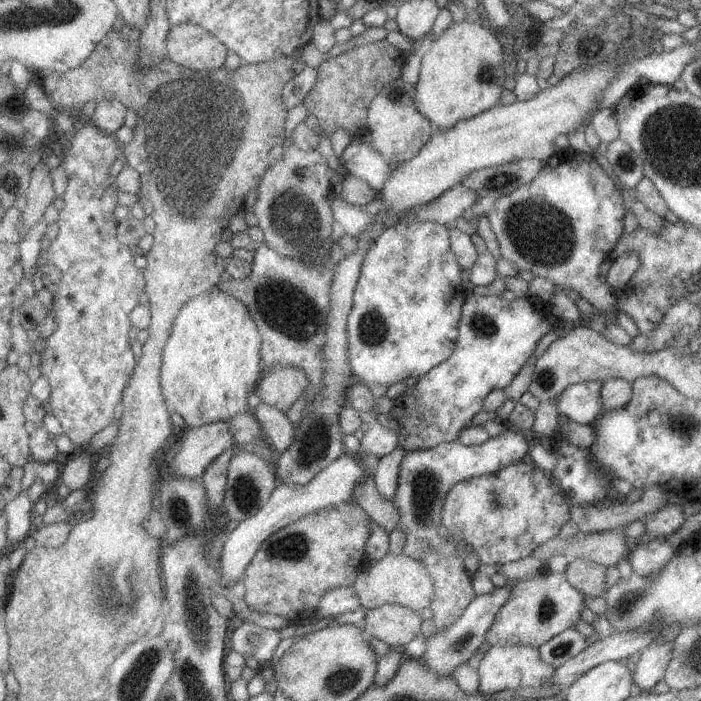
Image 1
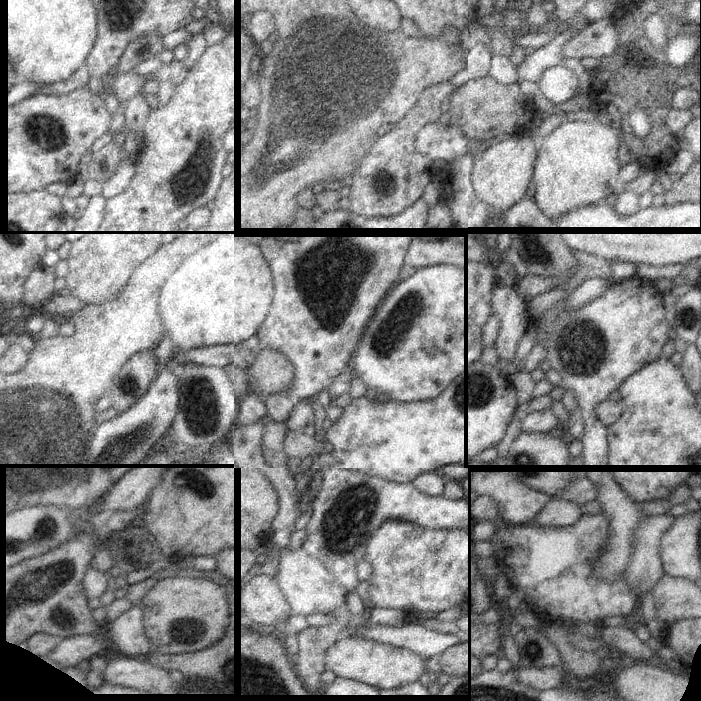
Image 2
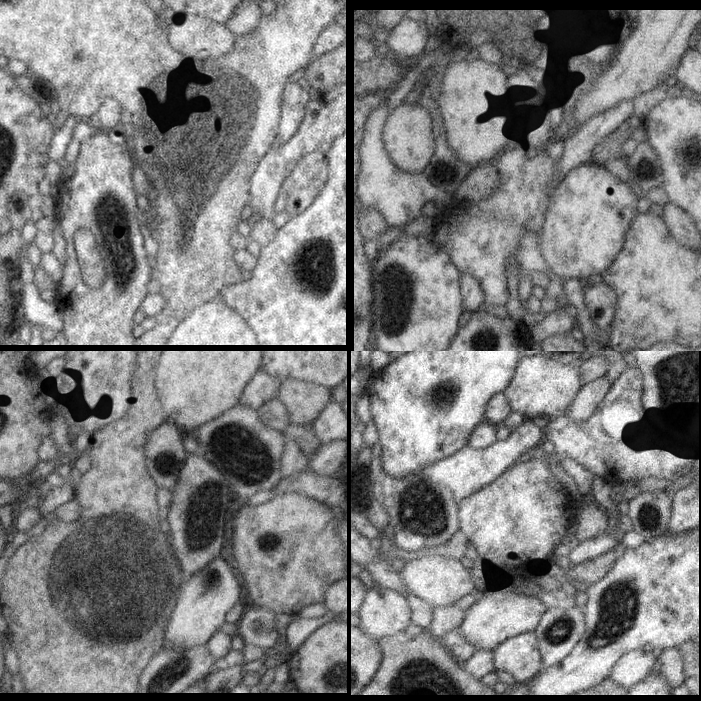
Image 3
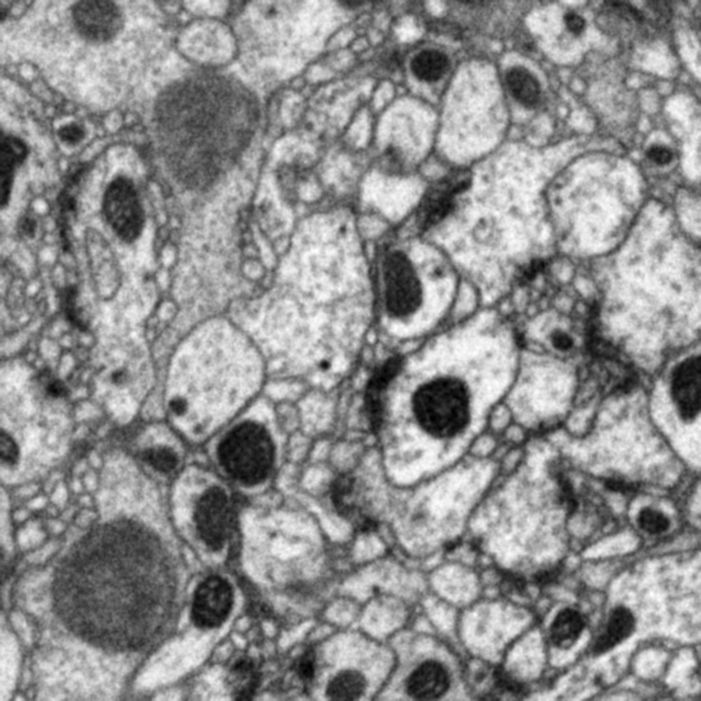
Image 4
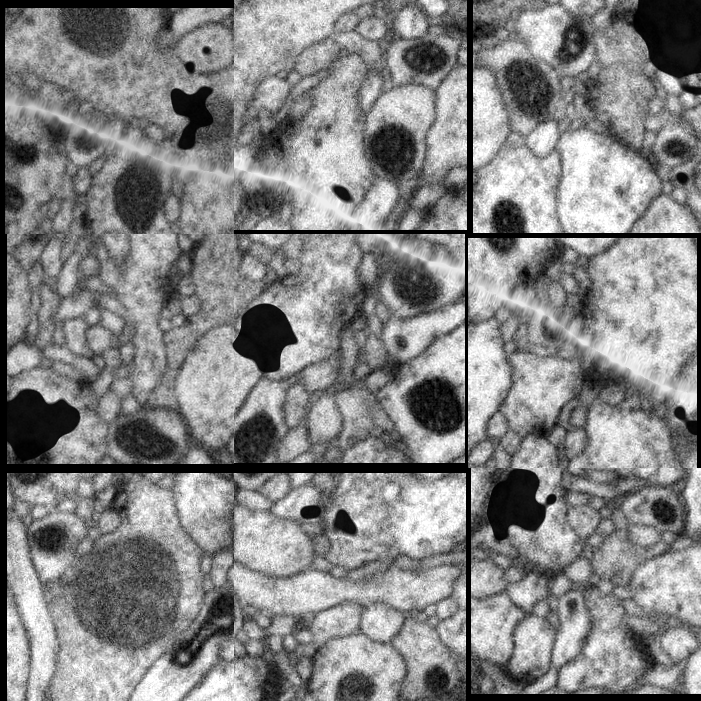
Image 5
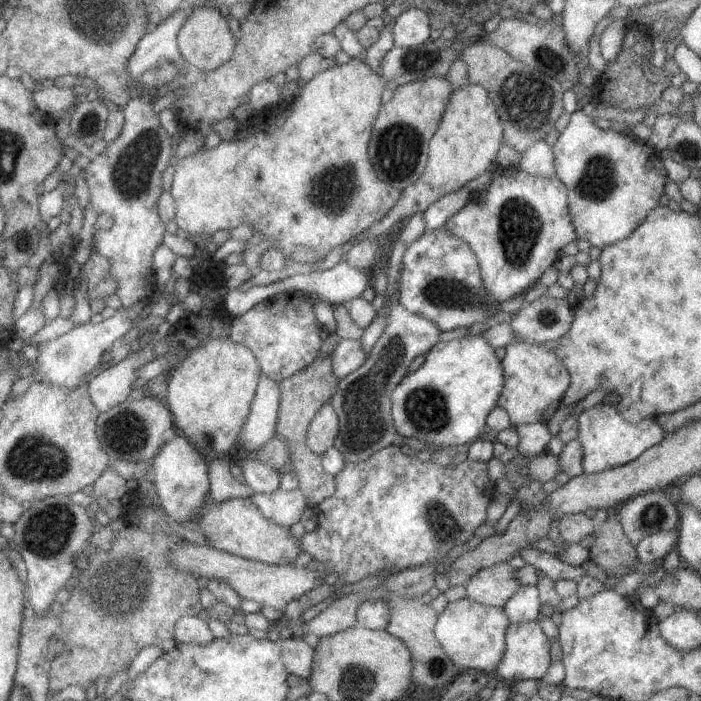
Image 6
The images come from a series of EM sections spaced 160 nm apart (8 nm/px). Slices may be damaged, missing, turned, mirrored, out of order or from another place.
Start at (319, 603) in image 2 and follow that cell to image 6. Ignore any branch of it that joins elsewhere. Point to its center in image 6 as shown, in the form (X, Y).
(492, 586)

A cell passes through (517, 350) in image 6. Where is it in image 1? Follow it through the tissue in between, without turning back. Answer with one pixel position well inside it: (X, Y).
(581, 403)

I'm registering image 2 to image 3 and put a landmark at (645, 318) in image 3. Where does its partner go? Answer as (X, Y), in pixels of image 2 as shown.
(626, 451)

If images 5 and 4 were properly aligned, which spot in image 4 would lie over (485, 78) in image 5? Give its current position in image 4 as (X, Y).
(484, 81)

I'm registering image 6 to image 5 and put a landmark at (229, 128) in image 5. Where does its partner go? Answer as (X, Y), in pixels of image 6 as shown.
(228, 122)

